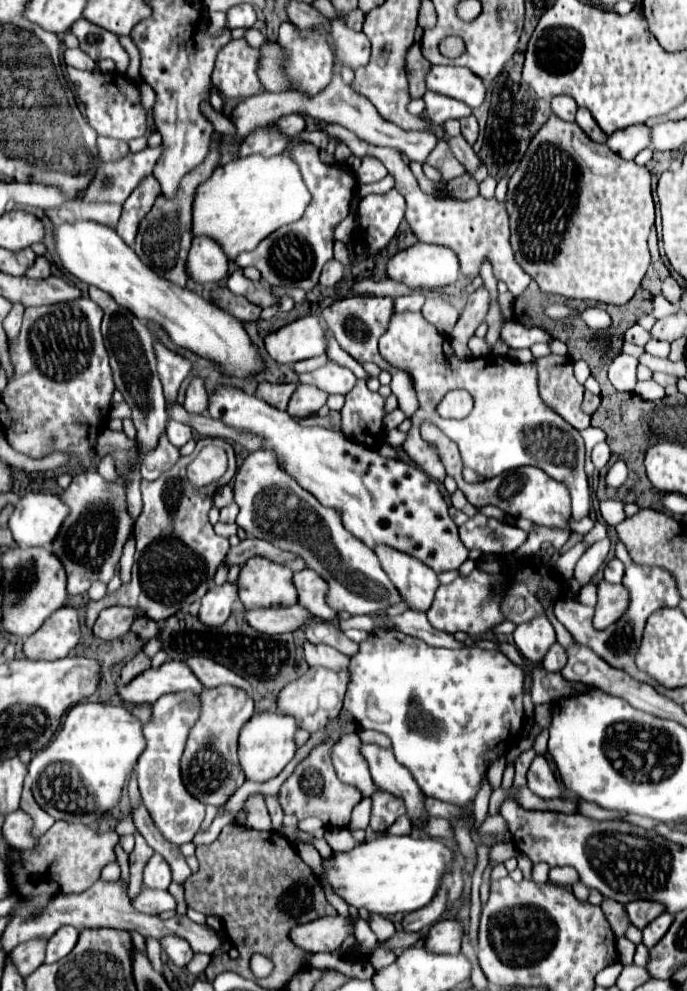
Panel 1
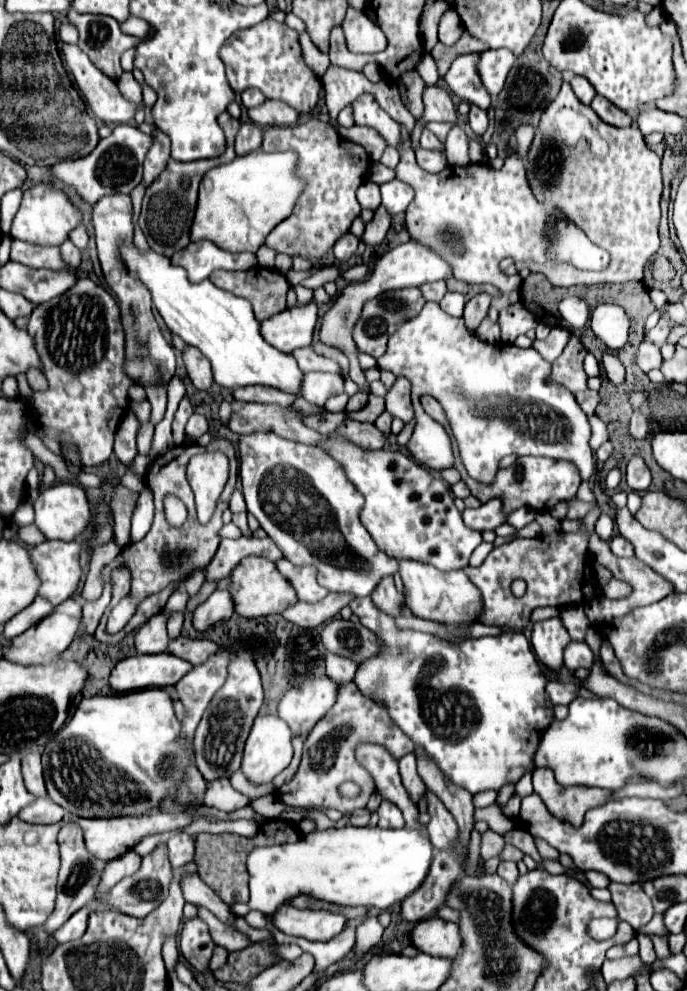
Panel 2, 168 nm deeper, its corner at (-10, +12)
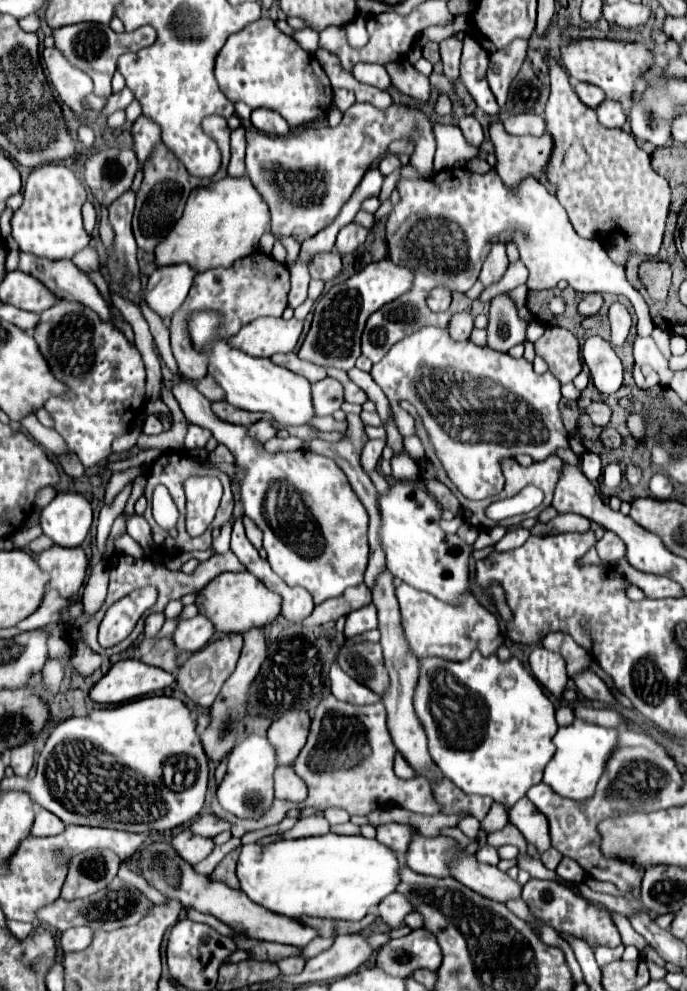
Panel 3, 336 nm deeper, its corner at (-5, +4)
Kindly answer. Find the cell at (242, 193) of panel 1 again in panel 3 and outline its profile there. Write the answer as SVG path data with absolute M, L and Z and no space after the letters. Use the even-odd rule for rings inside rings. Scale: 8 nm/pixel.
M226 176L218 182L210 182L208 188L198 186L194 188L194 192L190 192L186 208L178 218L178 224L174 224L174 228L170 230L170 236L166 236L162 244L158 244L158 252L154 252L154 258L156 258L154 262L158 268L166 264L190 264L190 268L198 268L198 274L216 266L230 268L238 258L244 258L250 252L254 252L254 248L258 248L258 240L264 232L268 232L268 228L270 228L270 210L262 200L262 196L258 196L258 190L250 182L250 178Z

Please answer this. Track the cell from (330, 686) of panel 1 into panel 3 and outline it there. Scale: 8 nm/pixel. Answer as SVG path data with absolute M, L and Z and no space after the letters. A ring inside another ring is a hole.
M288 710L268 728L270 744L276 750L276 766L288 766L296 760L306 744L310 714L304 710Z

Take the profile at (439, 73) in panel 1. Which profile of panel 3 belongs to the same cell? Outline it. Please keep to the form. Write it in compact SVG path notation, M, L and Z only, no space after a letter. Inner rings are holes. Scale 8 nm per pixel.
M514 40L510 46L490 54L488 82L500 106L506 104L512 78L518 74L528 52L528 40Z

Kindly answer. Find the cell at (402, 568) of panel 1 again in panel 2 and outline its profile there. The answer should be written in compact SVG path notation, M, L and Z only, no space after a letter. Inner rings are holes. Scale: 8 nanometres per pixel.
M401 560L399 562L399 574L405 584L405 602L411 608L411 612L419 618L429 618L437 622L445 622L449 630L455 628L467 628L477 612L481 610L481 596L477 586L465 576L463 570L455 572L439 572L437 568L431 568L431 564L423 564L417 560Z

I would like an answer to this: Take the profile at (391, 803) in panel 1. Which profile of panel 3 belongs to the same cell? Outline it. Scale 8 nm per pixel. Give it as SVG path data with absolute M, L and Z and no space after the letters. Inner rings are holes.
M384 824L378 826L376 840L388 848L394 848L394 852L406 852L406 844L410 844L410 836L414 836L414 828L408 824Z

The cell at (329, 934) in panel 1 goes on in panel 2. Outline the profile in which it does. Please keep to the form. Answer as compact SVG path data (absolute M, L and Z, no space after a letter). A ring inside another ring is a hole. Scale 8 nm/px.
M283 904L271 922L289 936L299 936L315 942L327 942L335 938L347 924L343 914L323 910L299 910Z

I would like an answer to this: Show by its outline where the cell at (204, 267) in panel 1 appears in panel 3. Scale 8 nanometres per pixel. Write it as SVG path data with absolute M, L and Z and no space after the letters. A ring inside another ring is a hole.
M186 264L156 268L146 282L142 300L160 318L170 318L186 300L194 276L196 272Z

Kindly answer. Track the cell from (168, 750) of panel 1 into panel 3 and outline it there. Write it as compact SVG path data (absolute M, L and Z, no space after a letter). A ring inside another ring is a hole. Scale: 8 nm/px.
M226 634L224 638L220 640L214 640L210 642L206 648L194 652L186 662L184 666L180 668L178 672L178 684L182 688L182 692L196 704L200 706L212 706L212 702L216 700L224 680L234 672L236 668L236 662L240 658L240 652L242 652L242 634Z

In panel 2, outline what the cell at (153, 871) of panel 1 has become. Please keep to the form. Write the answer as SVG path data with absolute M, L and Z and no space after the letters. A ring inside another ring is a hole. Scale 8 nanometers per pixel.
M175 834L175 836L171 836L167 840L167 848L169 848L171 868L181 868L183 864L189 864L193 860L195 844L193 844L191 836L187 836L187 834Z

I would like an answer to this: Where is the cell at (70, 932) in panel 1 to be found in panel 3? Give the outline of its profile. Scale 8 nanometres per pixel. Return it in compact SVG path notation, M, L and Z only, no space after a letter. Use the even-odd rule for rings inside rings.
M78 926L78 928L70 928L62 934L62 950L64 952L80 952L84 948L90 946L92 940L92 928L86 926Z

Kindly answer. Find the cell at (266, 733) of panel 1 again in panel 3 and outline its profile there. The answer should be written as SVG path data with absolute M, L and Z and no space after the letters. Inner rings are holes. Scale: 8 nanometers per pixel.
M256 734L246 736L240 744L232 748L228 756L228 770L216 790L220 806L238 818L260 820L262 814L274 802L274 780L272 780L274 770L276 770L274 748L266 740L266 736L256 736Z

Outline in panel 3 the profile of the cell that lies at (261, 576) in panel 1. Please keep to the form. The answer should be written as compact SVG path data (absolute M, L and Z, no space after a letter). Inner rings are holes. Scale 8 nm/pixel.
M226 572L210 580L202 594L196 596L196 606L198 614L210 616L214 620L214 630L216 632L246 632L254 626L266 626L276 620L280 614L280 596L268 590L254 574L250 572Z

